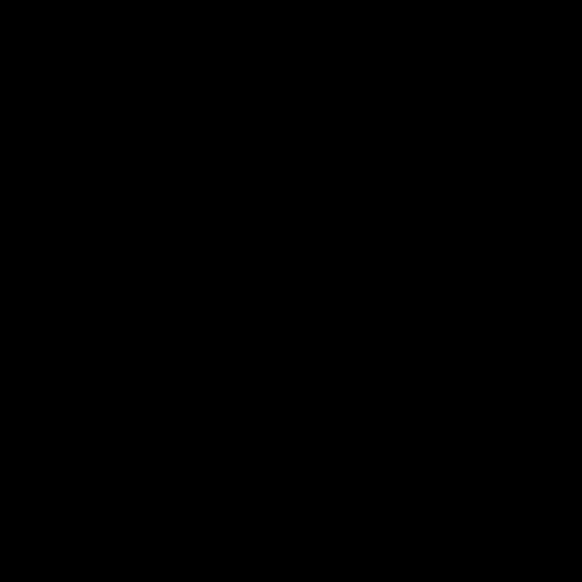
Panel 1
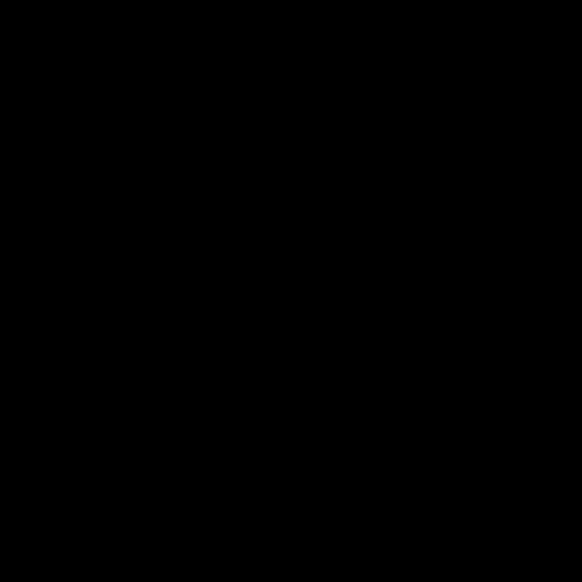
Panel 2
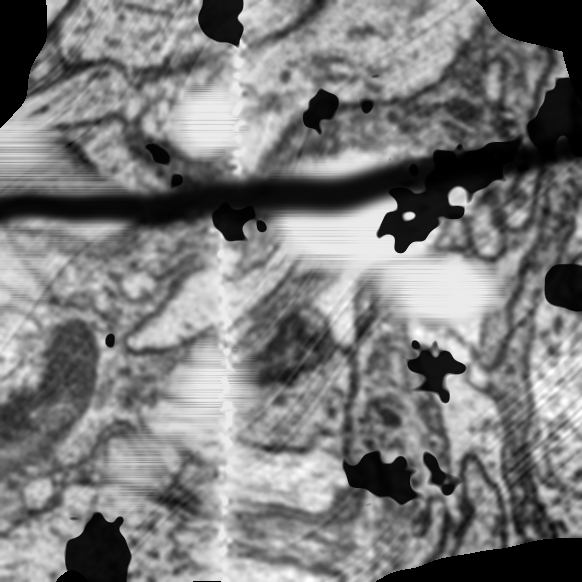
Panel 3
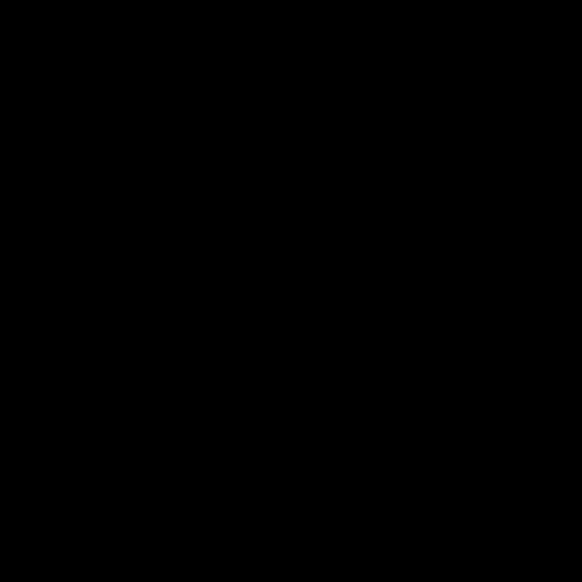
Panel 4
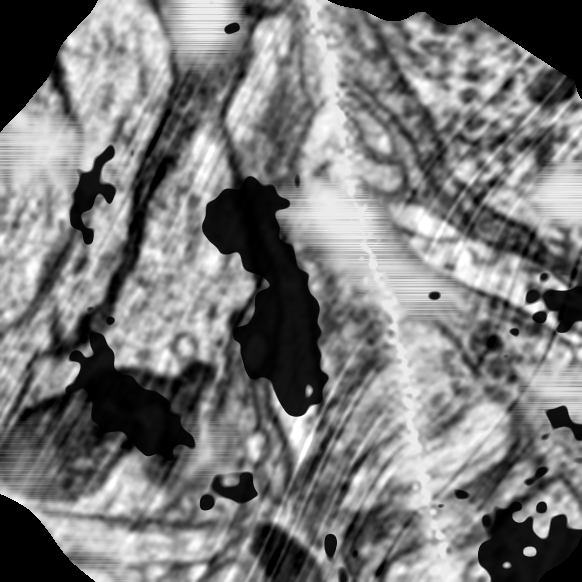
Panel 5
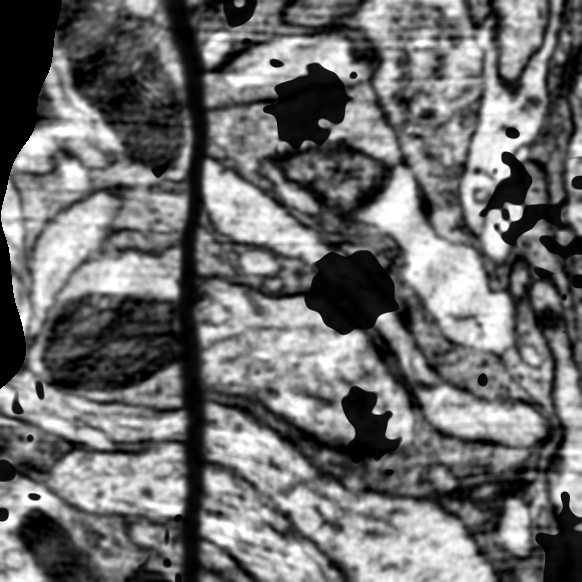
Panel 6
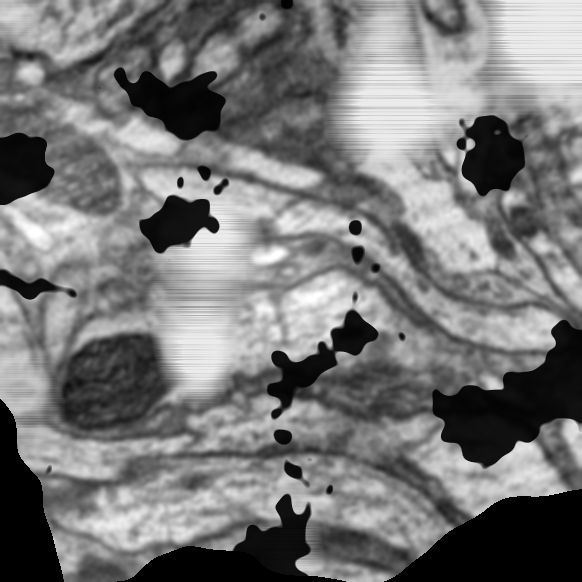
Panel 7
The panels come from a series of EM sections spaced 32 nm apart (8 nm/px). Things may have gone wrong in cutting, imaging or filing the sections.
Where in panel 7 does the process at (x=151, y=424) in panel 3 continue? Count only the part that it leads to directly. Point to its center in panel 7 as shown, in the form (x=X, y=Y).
(x=221, y=53)

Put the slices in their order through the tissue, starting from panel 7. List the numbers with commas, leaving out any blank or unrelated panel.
7, 6, 3, 5

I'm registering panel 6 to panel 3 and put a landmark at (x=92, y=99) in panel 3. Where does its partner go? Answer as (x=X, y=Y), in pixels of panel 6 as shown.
(x=127, y=424)

